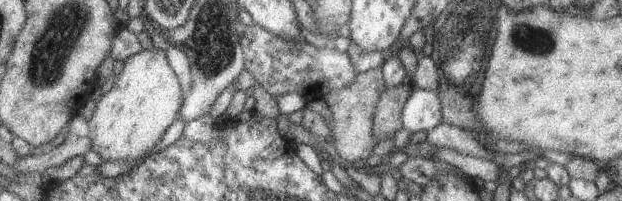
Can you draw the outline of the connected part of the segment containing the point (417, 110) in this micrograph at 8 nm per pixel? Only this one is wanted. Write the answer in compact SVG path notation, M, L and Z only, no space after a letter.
M412 90L401 110L403 128L411 133L428 132L443 122L436 91Z

